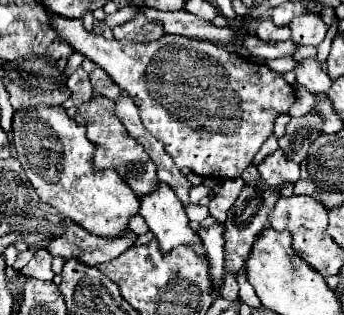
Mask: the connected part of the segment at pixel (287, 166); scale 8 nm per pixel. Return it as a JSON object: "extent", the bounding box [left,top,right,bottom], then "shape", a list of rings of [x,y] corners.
{"extent":[259,149,299,185],"shape":[[[277,149],[275,153],[267,155],[259,163],[259,175],[265,183],[269,185],[279,185],[279,183],[295,183],[299,179],[299,165],[293,161],[287,161],[283,151]]]}

